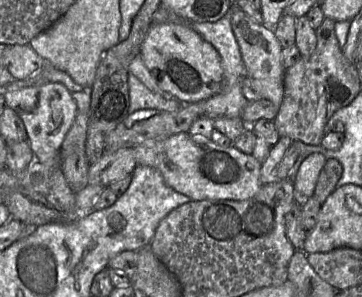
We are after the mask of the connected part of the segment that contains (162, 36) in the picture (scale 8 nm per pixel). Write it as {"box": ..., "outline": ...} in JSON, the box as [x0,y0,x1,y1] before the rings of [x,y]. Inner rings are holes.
{"box":[140,23,223,104],"outline":[[[152,23],[141,44],[140,55],[158,86],[185,104],[206,100],[223,89],[219,53],[189,27],[177,23]]]}

